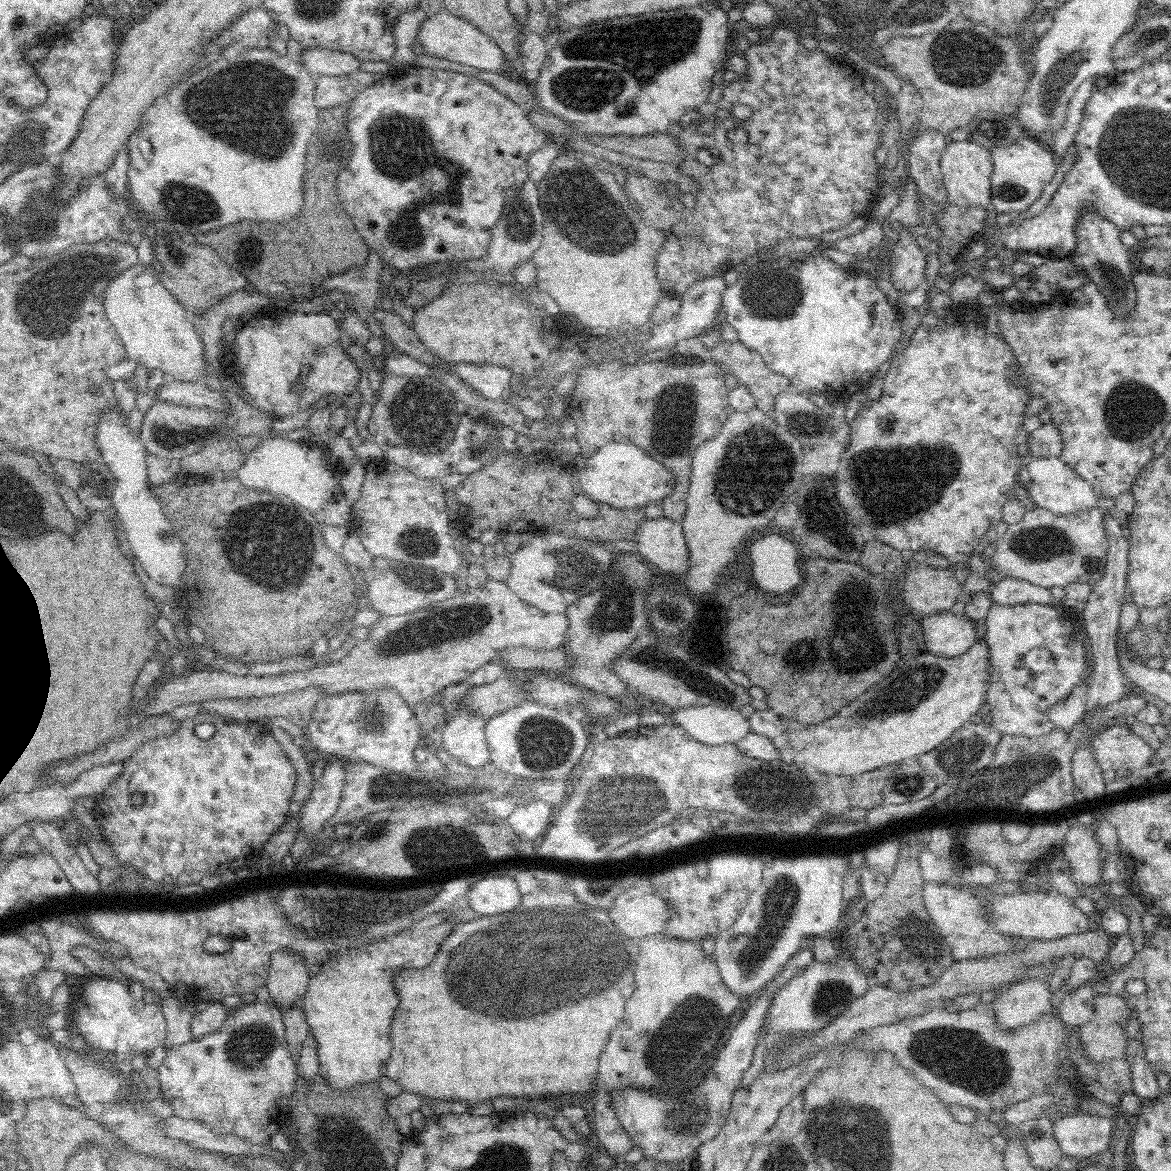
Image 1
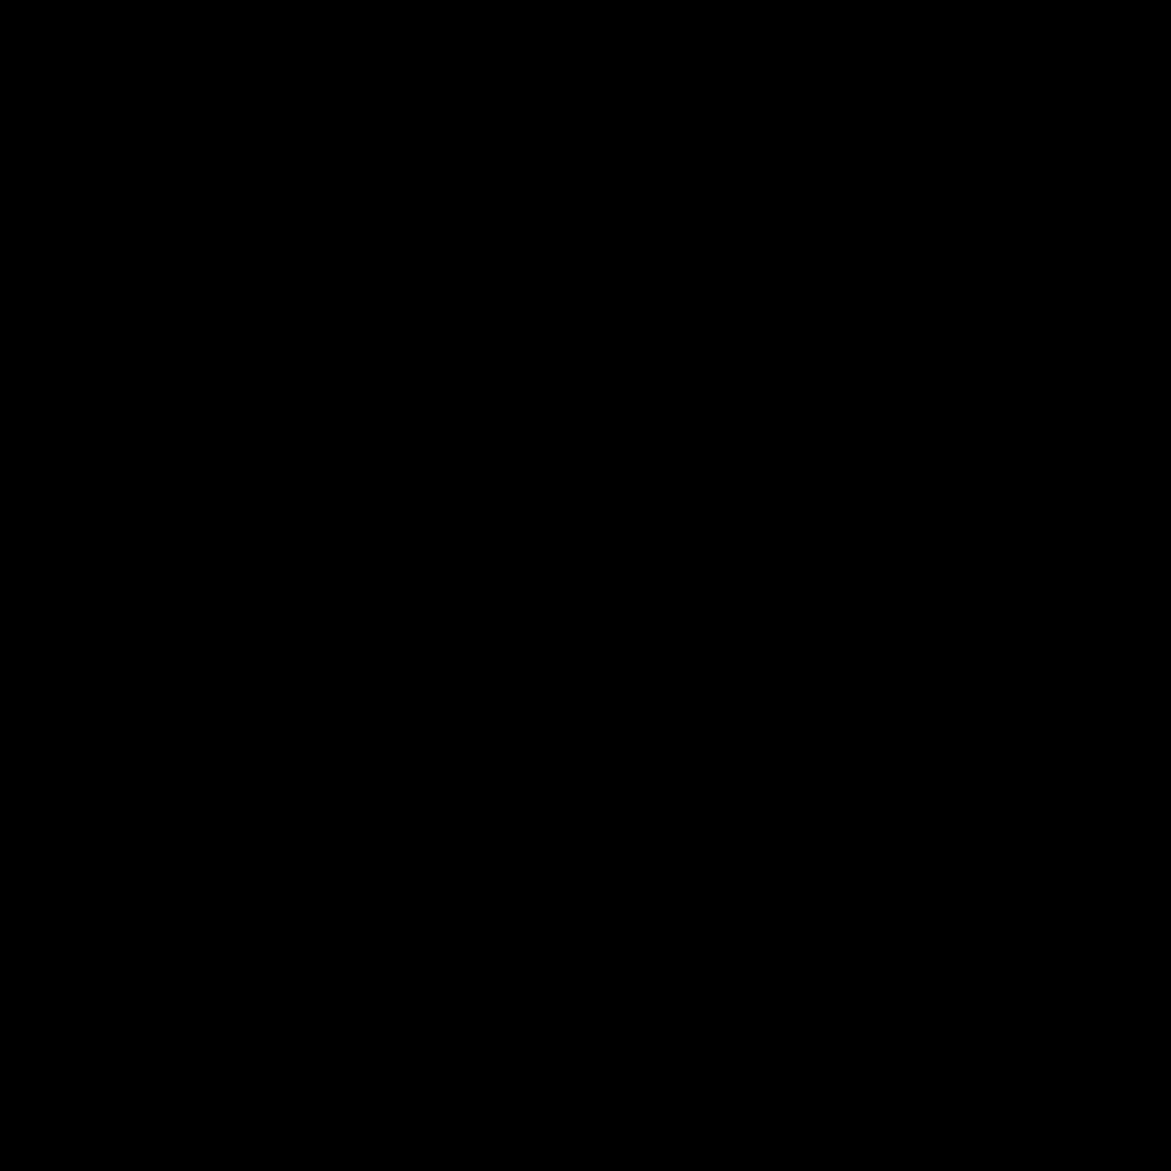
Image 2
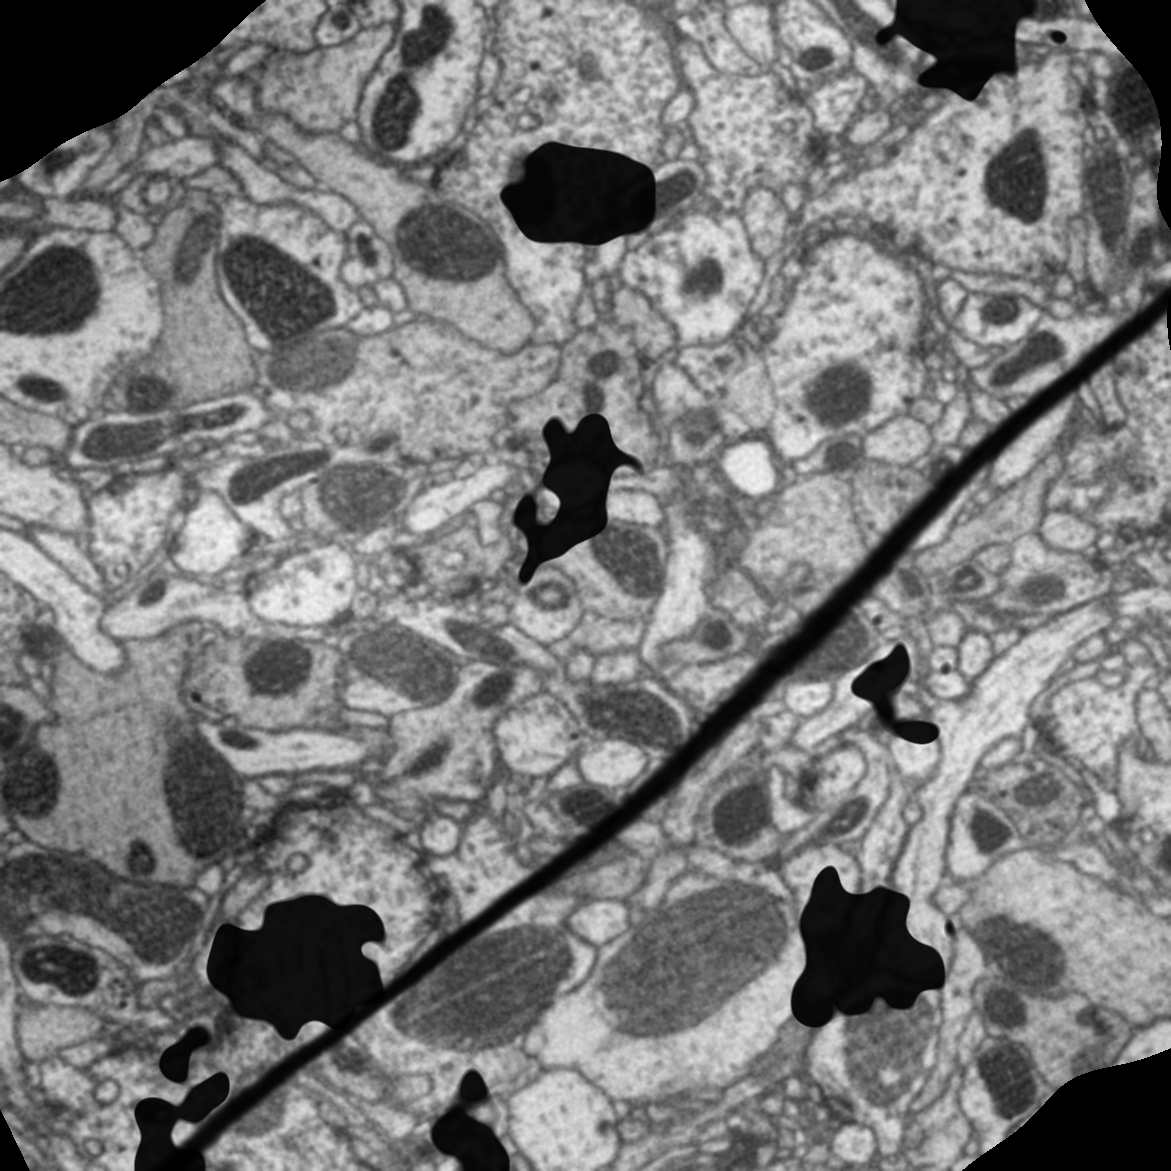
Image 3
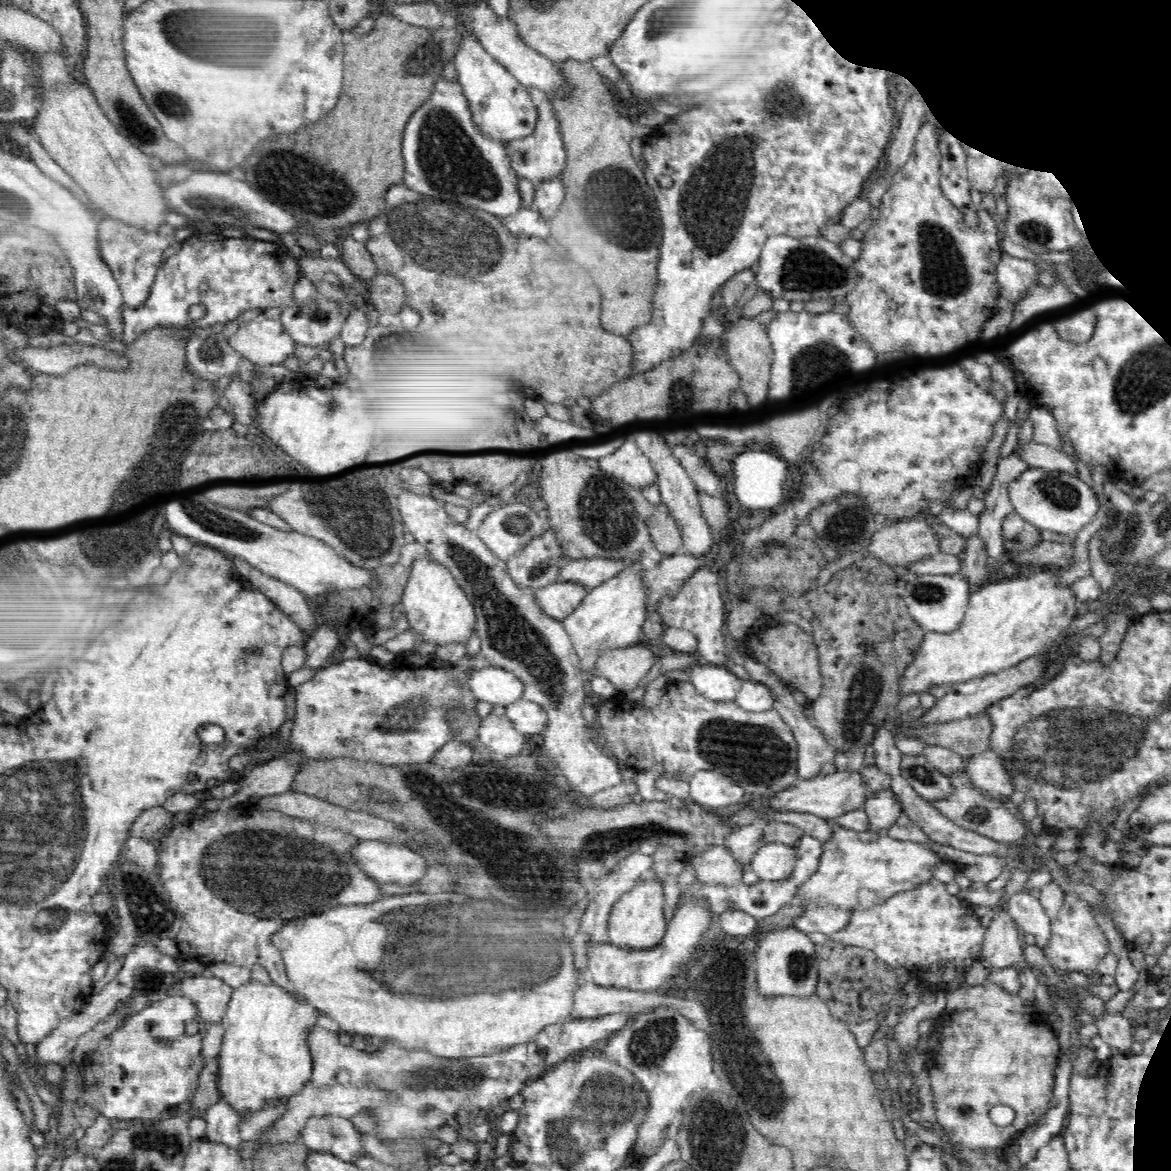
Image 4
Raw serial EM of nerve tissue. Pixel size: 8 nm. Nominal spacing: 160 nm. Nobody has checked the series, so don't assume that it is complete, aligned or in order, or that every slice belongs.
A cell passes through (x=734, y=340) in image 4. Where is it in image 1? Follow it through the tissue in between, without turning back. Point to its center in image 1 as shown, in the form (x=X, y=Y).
(x=747, y=367)

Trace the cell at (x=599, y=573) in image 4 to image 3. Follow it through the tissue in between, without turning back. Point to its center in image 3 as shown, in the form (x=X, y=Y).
(x=598, y=635)

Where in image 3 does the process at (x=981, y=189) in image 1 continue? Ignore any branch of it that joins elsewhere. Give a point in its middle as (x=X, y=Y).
(x=751, y=25)

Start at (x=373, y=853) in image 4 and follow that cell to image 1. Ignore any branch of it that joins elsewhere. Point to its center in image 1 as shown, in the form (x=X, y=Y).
(x=494, y=895)

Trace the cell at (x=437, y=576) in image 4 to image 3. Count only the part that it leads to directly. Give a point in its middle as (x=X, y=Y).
(x=534, y=740)

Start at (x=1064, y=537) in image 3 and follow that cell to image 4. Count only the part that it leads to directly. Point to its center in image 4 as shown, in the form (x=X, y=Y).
(x=986, y=770)

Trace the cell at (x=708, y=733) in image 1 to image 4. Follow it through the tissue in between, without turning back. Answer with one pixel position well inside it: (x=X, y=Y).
(x=717, y=684)

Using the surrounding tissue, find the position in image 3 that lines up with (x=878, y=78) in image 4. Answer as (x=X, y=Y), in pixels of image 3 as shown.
(x=615, y=9)

